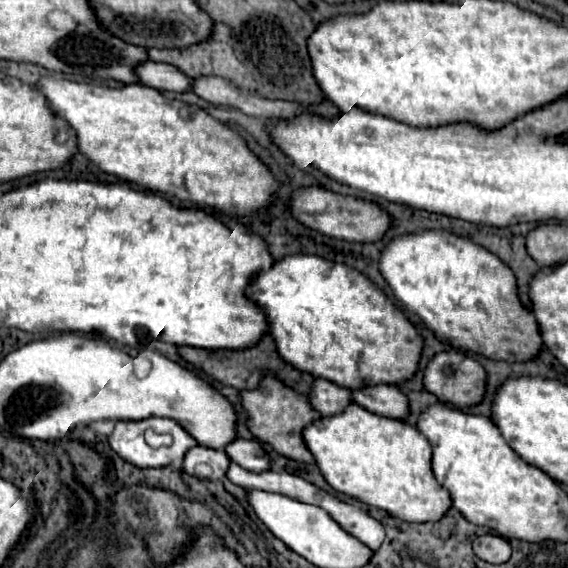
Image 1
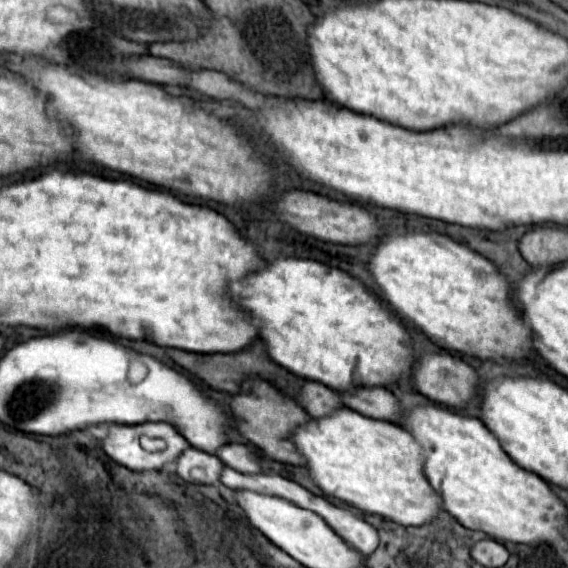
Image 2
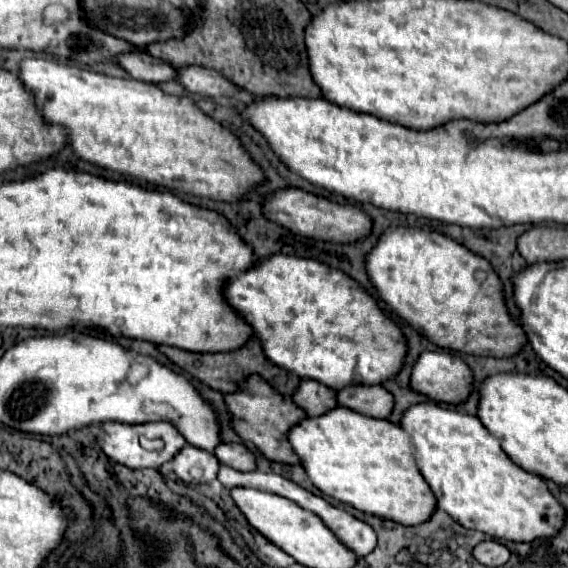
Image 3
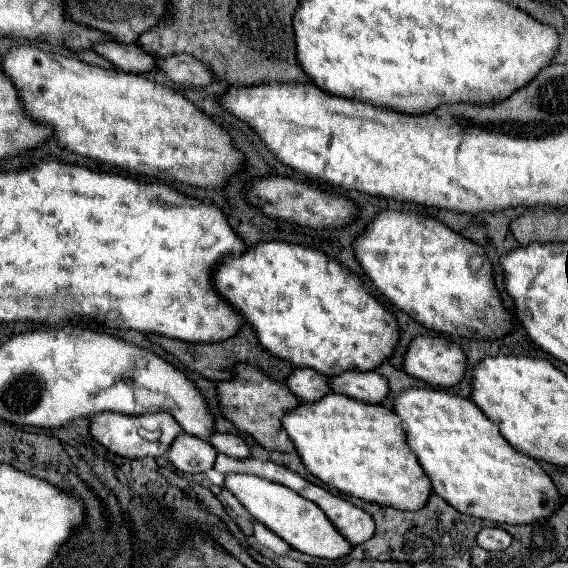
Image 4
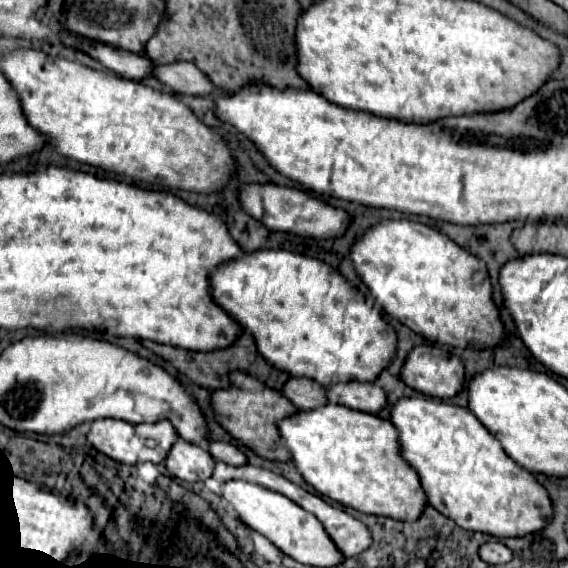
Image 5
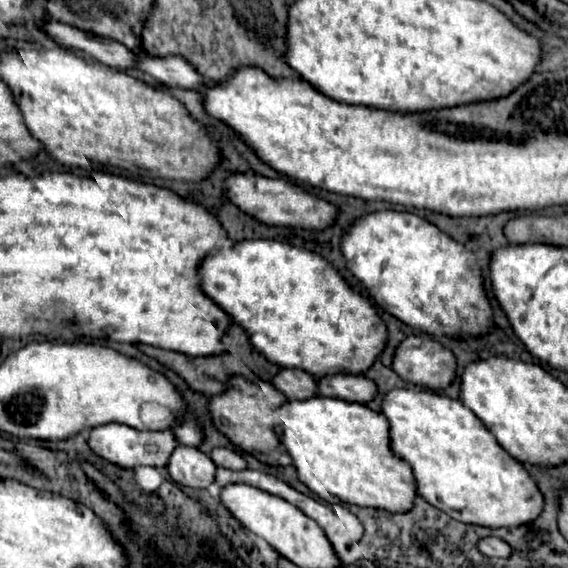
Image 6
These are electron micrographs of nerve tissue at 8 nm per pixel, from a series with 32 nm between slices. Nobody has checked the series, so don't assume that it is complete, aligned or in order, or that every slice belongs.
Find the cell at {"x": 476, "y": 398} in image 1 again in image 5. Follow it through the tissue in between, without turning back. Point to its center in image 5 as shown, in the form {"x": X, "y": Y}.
{"x": 430, "y": 370}

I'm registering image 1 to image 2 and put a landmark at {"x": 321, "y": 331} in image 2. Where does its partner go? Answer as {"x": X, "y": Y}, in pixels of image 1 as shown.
{"x": 325, "y": 326}

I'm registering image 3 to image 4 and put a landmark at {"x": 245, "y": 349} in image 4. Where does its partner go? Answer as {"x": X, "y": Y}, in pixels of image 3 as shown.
{"x": 247, "y": 359}

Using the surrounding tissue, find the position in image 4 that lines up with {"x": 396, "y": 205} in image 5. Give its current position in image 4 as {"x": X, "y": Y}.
{"x": 391, "y": 192}

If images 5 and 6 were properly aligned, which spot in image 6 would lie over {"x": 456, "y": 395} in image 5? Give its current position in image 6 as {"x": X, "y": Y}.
{"x": 452, "y": 388}

